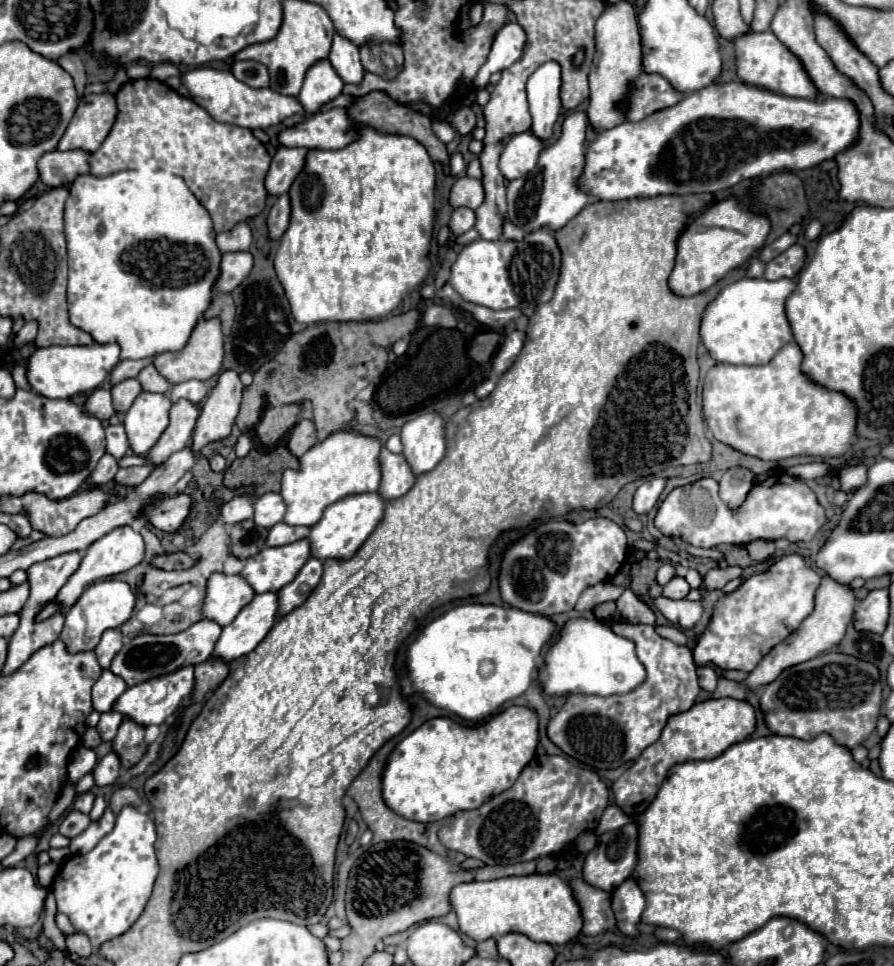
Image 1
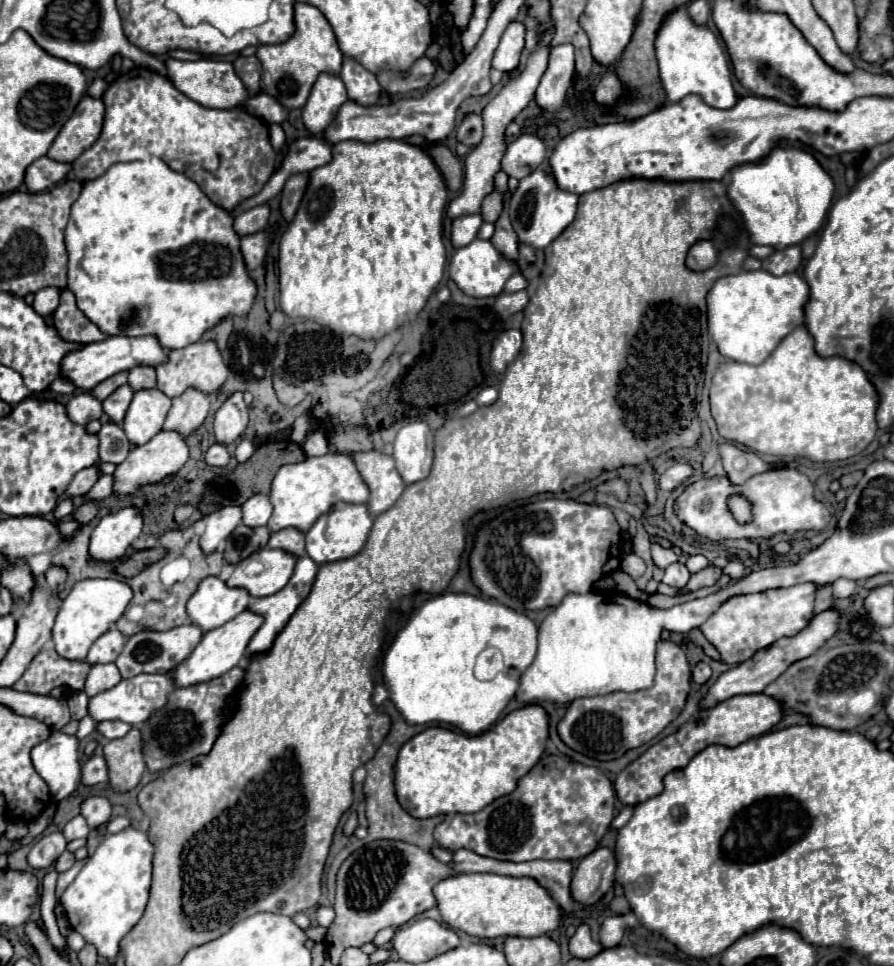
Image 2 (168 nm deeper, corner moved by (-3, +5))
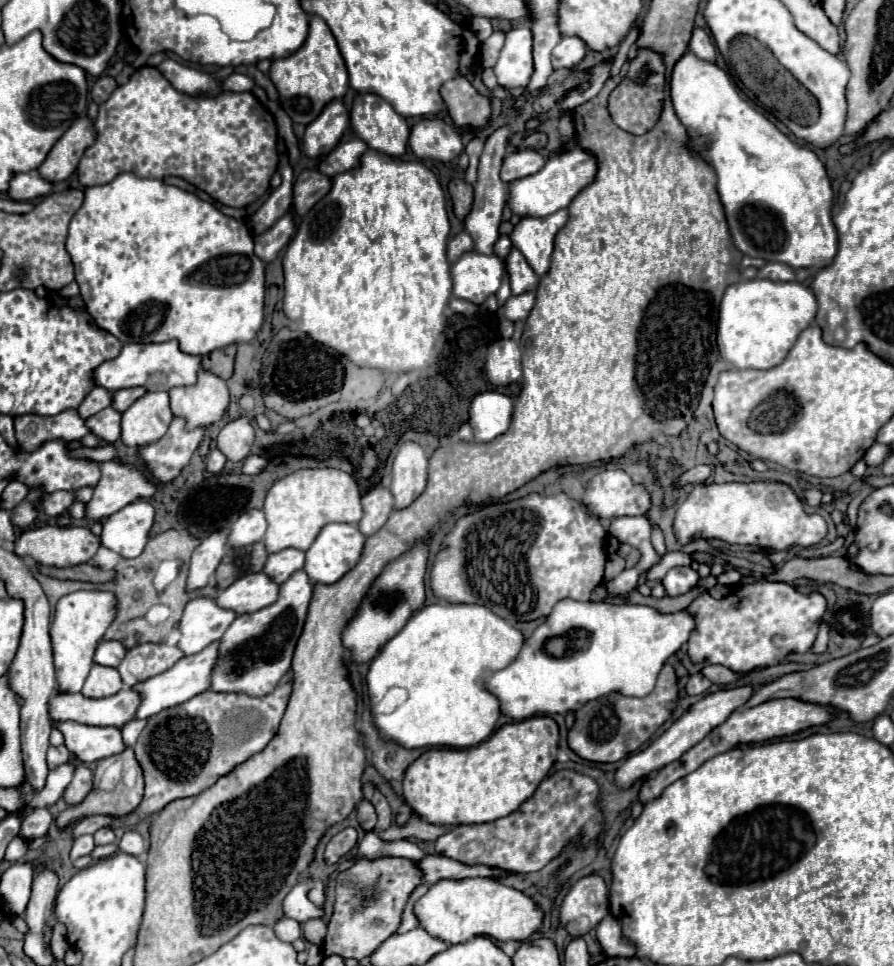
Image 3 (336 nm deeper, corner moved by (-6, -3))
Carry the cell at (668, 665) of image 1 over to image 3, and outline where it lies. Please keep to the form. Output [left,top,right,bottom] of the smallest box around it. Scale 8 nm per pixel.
[568,664,680,762]

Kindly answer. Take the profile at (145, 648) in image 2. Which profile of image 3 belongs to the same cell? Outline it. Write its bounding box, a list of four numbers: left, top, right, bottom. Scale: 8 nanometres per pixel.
[118,644,184,686]

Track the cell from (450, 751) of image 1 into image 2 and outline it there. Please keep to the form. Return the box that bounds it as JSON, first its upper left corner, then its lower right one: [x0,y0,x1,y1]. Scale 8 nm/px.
[395,704,549,818]

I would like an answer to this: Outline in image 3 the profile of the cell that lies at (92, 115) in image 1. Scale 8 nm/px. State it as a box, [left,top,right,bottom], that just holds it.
[38,116,96,182]

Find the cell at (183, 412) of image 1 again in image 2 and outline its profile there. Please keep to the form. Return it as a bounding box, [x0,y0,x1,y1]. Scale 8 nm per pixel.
[113,432,189,500]

